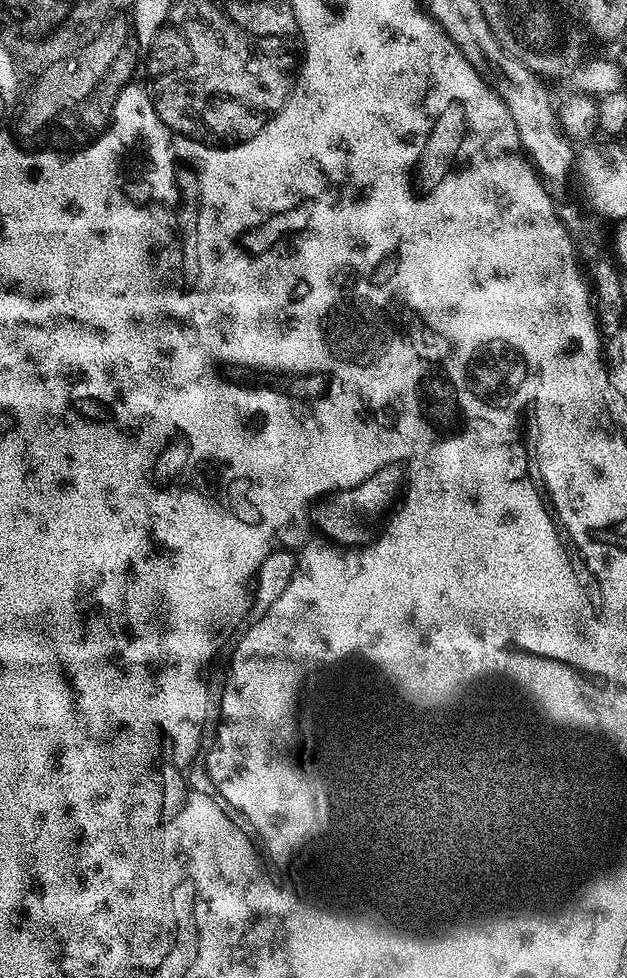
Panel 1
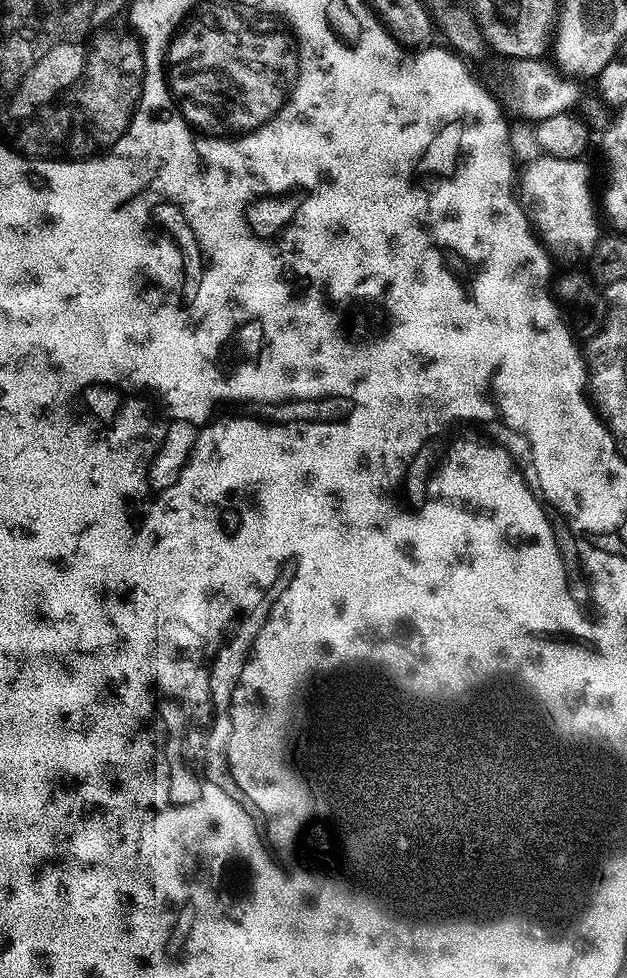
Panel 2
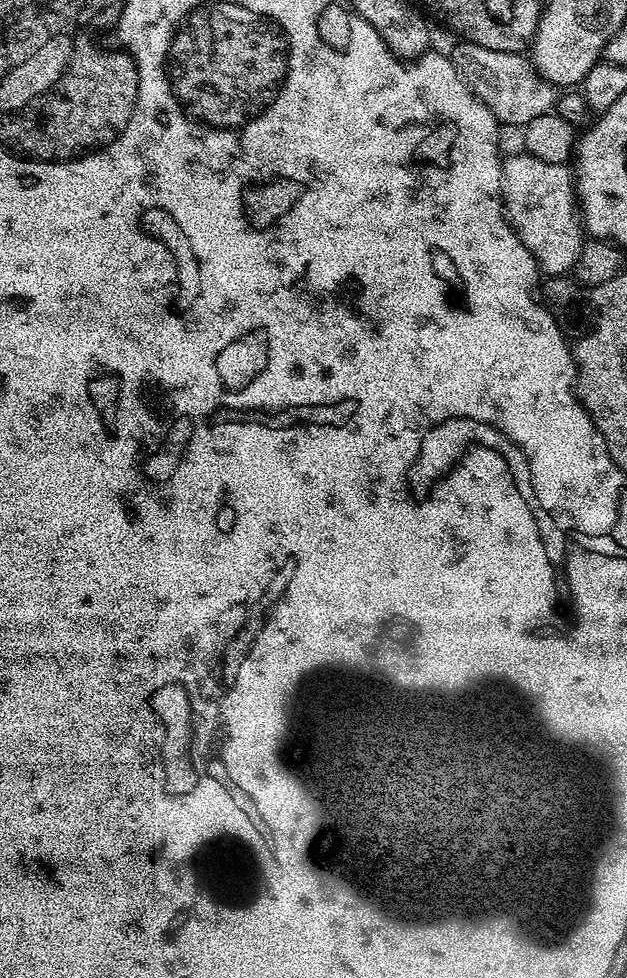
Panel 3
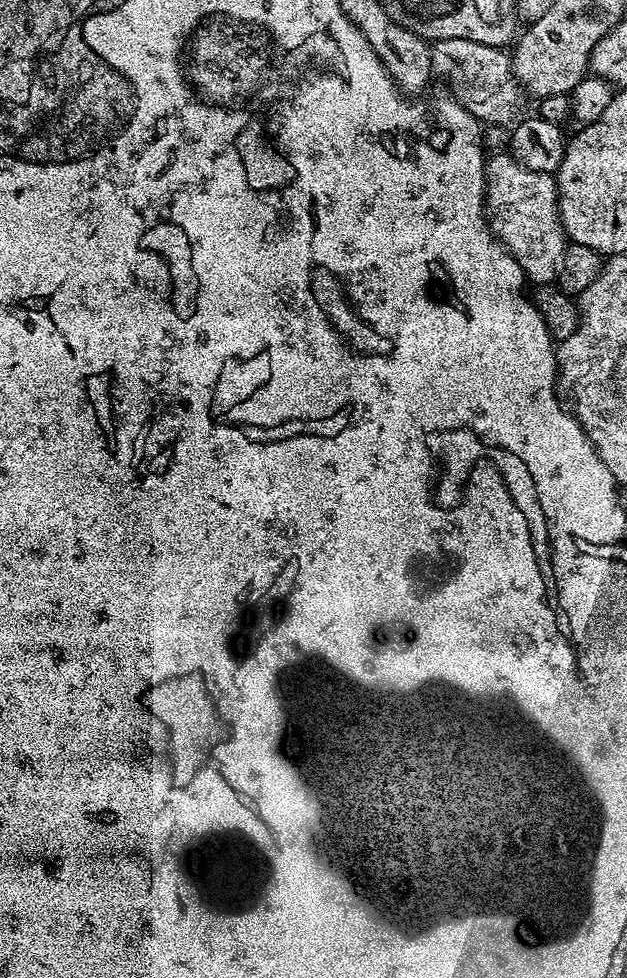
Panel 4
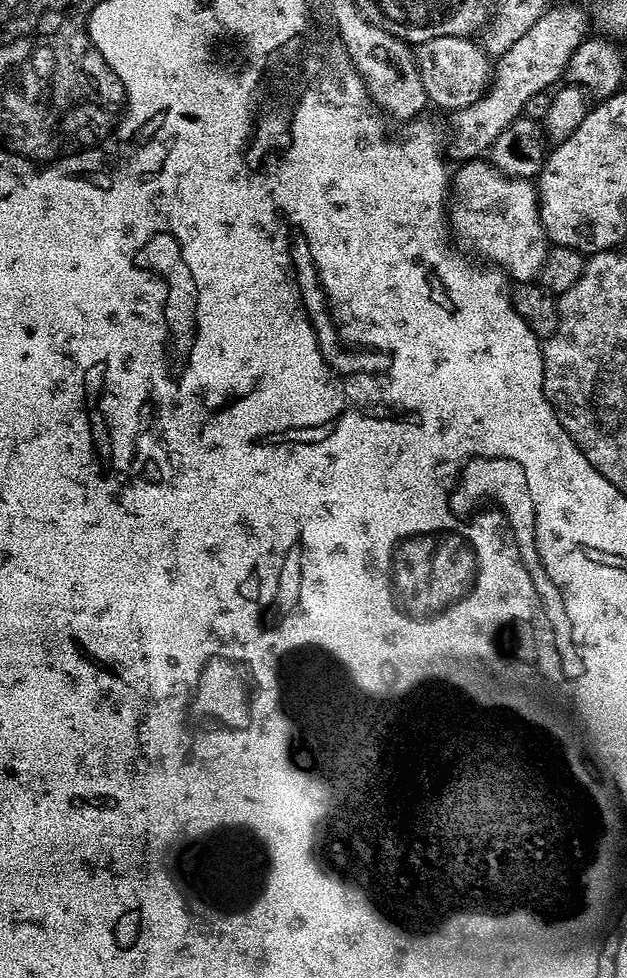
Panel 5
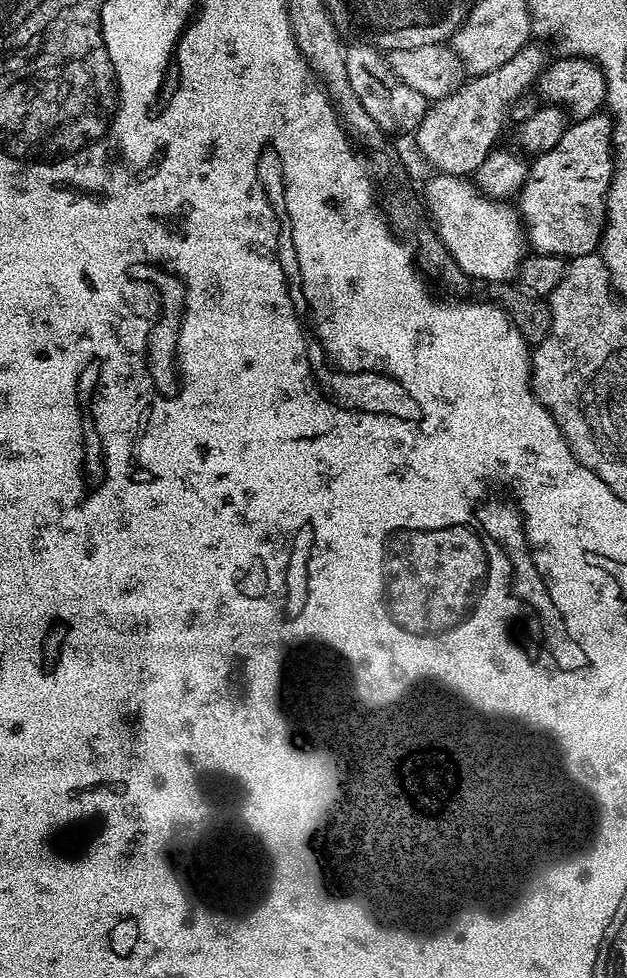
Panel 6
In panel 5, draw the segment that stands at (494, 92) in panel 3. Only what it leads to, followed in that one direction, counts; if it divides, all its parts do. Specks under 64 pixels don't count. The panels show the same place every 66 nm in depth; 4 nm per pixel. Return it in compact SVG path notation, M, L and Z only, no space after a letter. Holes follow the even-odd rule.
M467 36L430 38L415 45L414 59L429 101L440 108L465 108L478 102L488 90L494 71L493 61L479 43Z

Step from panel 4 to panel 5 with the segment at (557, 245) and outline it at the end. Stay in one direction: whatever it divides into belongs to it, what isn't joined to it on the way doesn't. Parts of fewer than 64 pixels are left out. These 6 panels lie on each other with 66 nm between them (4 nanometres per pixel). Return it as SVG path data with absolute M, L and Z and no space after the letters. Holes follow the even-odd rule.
M484 158L469 160L459 167L450 184L454 197L448 214L451 235L469 253L477 252L472 254L503 270L513 281L535 281L550 247L540 221L537 185L532 180L503 176Z

